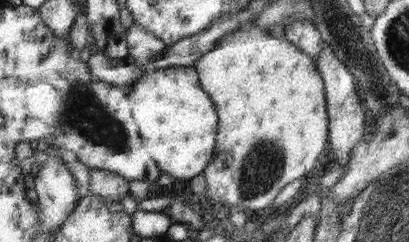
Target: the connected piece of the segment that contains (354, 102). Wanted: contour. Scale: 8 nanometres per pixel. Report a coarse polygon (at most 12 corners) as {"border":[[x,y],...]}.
{"border":[[325,44],[324,81],[336,167],[350,166],[364,137],[356,77]]}

